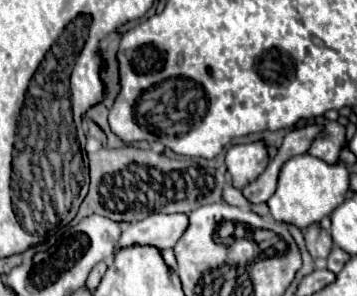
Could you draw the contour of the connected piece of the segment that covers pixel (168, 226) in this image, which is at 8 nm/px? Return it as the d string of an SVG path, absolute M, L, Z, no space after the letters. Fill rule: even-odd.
M155 213L135 222L120 222L121 237L119 245L155 245L157 249L173 247L183 231L187 231L187 213Z

